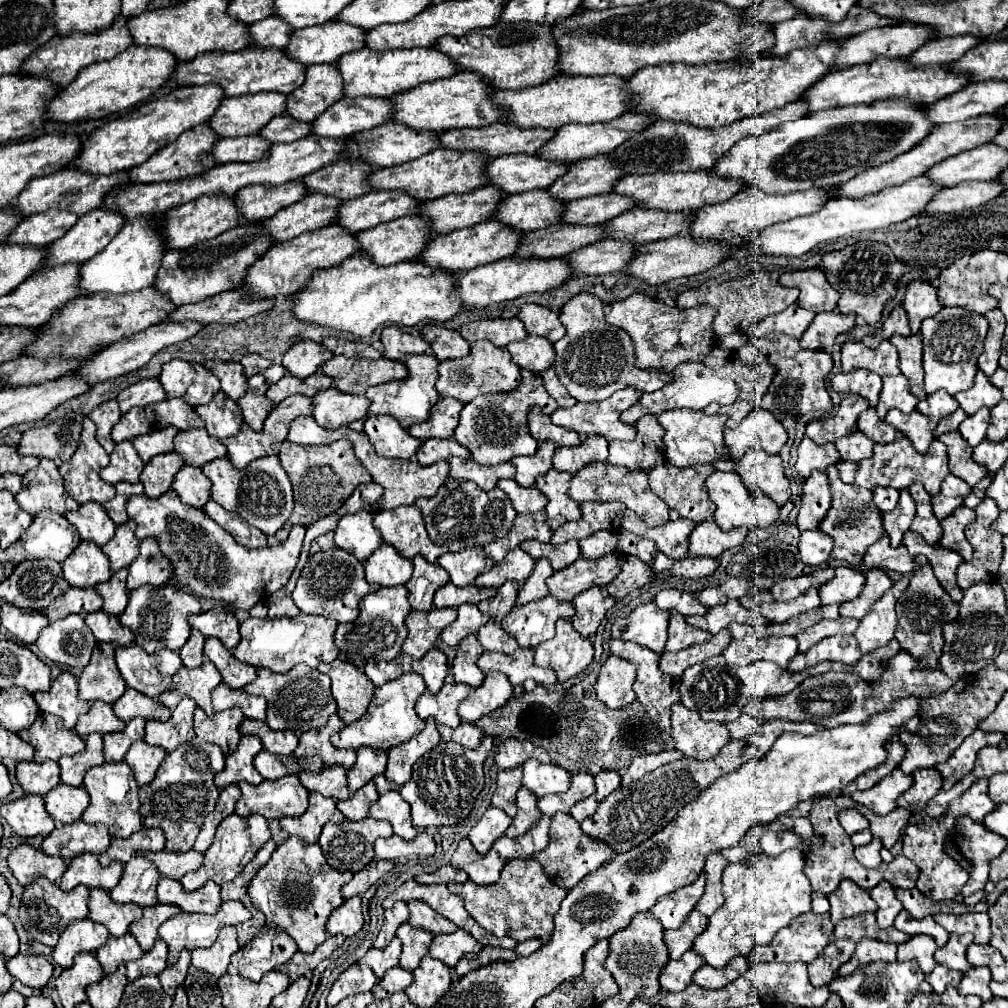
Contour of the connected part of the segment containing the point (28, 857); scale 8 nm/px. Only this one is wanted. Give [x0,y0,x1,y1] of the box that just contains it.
[6,843,68,885]

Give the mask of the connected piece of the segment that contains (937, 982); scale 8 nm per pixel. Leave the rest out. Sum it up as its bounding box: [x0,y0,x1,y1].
[928,965,964,993]

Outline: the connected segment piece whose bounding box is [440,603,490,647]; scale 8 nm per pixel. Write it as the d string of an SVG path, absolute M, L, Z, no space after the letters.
M464 603L458 607L458 619L442 631L440 639L444 643L456 647L456 645L460 645L460 641L466 635L476 635L478 629L482 625L486 625L488 621L490 621L490 617L486 613L480 613L474 603Z

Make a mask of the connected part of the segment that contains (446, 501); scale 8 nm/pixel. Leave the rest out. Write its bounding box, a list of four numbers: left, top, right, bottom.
[416,477,516,551]

